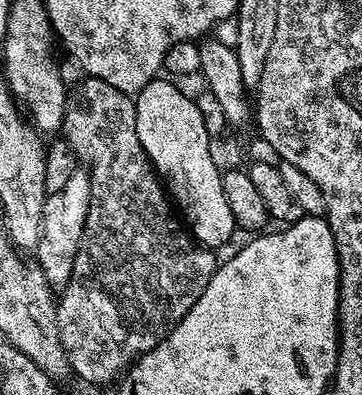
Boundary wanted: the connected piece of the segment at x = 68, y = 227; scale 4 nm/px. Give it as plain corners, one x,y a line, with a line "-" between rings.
76,169
60,191
48,195
44,200
40,213
40,231
41,233
43,231
43,235
34,255
45,279
52,287
64,286
75,270
76,264
74,265
73,257
77,253
78,247
76,244
70,243
72,235
68,231
76,233
83,231
90,207
89,196
93,196
93,193
90,175
85,170

